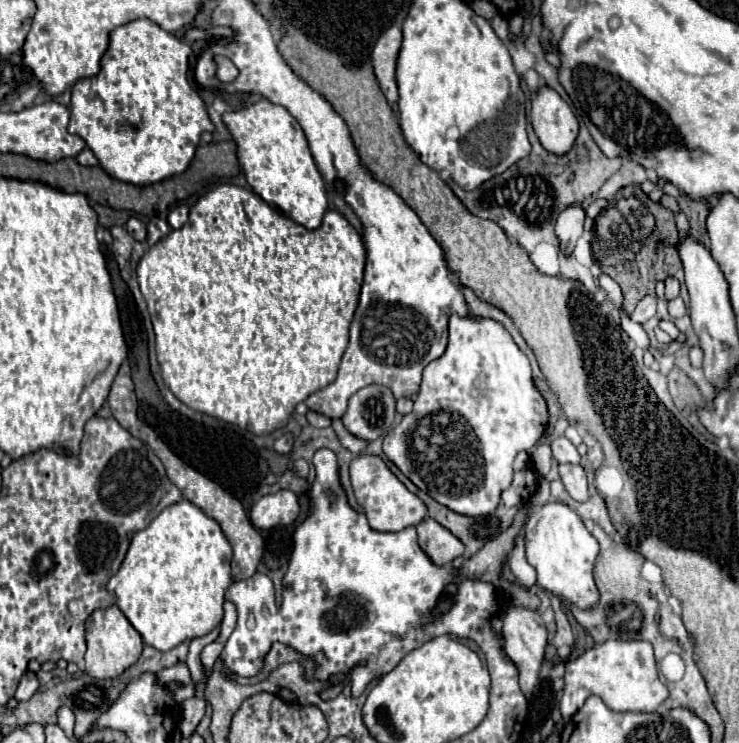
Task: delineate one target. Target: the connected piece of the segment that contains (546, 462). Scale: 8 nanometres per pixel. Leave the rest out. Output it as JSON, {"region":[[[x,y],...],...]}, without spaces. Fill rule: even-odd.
{"region":[[[538,445],[532,449],[532,467],[540,477],[546,477],[552,463],[552,451],[548,445]]]}

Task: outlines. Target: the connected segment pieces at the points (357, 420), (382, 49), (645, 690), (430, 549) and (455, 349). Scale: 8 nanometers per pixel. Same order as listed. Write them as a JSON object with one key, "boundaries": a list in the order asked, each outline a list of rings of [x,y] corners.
{"boundaries":[[[[368,385],[350,397],[342,423],[350,435],[370,443],[392,427],[394,417],[396,399],[392,391],[384,385]]],[[[388,27],[384,35],[380,35],[378,43],[372,49],[372,67],[378,77],[380,89],[390,105],[398,101],[398,87],[396,87],[396,59],[402,43],[400,27]]],[[[608,641],[588,649],[578,659],[566,663],[564,681],[566,685],[560,701],[564,721],[568,721],[590,695],[602,697],[606,707],[612,711],[636,713],[654,713],[668,699],[668,689],[664,683],[660,683],[658,677],[652,645],[646,641]]],[[[424,517],[422,523],[416,525],[416,531],[418,545],[436,565],[452,563],[458,555],[464,553],[460,539],[456,539],[446,527],[440,527],[440,523],[436,523],[432,517]]],[[[452,315],[446,353],[424,369],[414,409],[384,437],[384,453],[420,491],[432,495],[440,505],[460,515],[480,517],[496,511],[502,491],[512,483],[514,457],[534,447],[546,425],[546,401],[534,387],[530,363],[510,333],[492,319]]]]}

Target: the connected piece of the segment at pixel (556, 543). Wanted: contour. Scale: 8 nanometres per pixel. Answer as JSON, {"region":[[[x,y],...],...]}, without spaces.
{"region":[[[552,501],[538,507],[524,525],[526,559],[538,573],[538,585],[564,601],[578,605],[580,609],[596,607],[600,593],[592,577],[594,561],[598,557],[598,541],[588,533],[578,513],[560,503]]]}

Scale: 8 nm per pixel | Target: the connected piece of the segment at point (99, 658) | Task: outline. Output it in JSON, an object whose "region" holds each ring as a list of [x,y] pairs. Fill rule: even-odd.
{"region":[[[112,605],[106,609],[96,609],[86,621],[86,645],[88,649],[84,657],[84,671],[94,679],[112,679],[138,661],[144,641],[126,615],[118,609],[118,605]]]}

